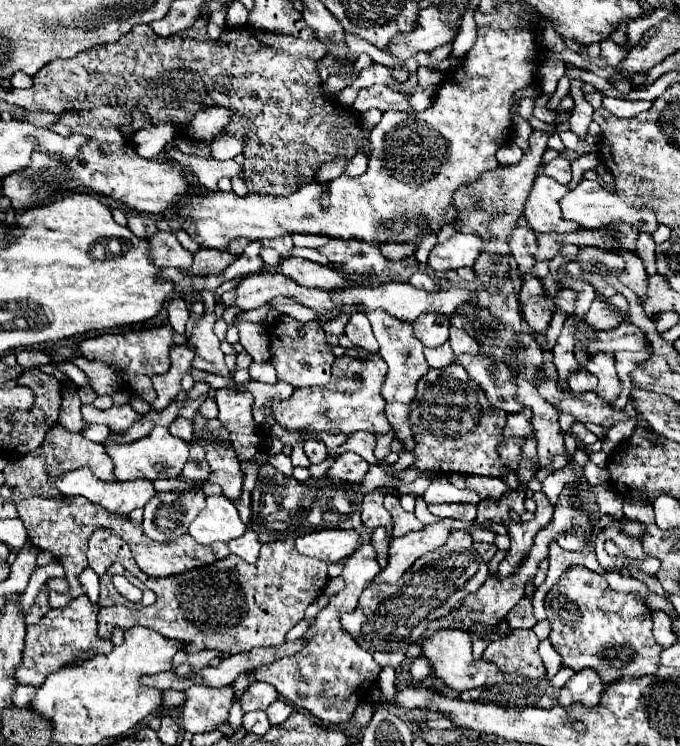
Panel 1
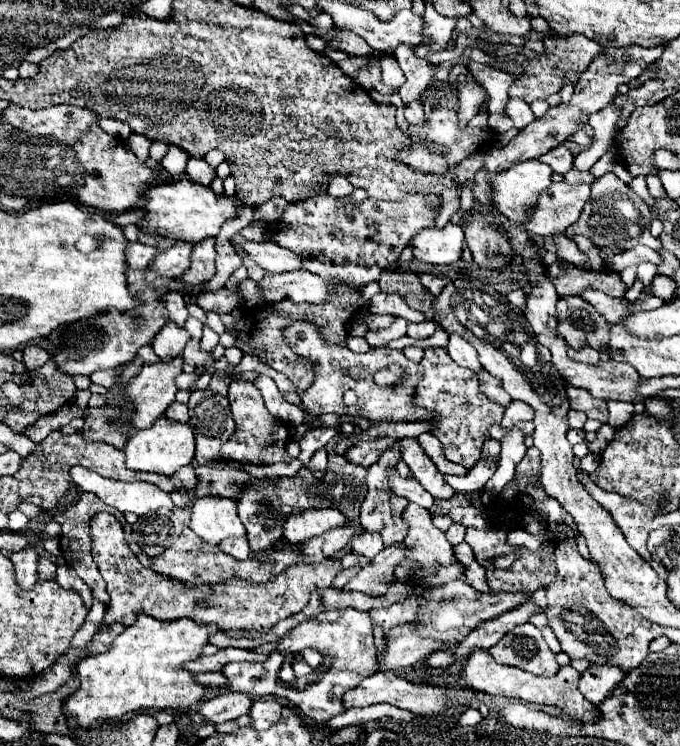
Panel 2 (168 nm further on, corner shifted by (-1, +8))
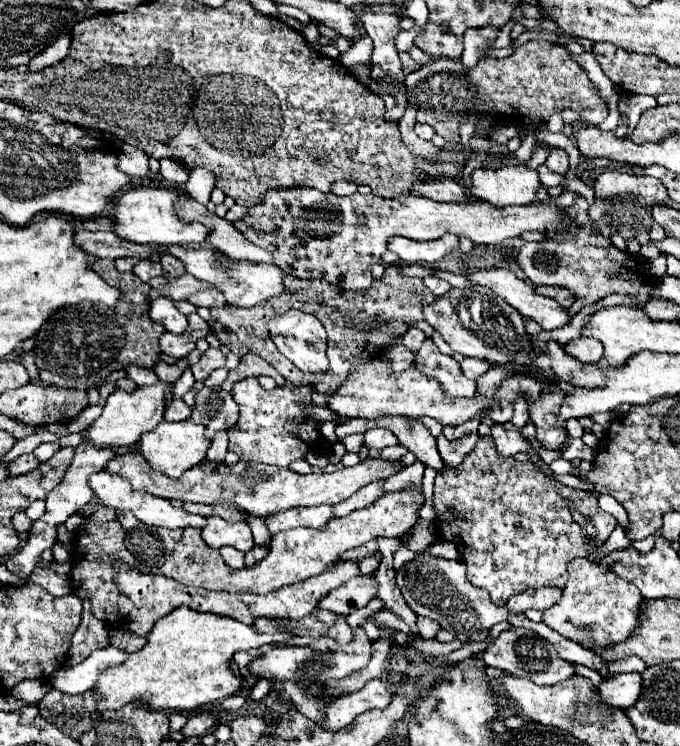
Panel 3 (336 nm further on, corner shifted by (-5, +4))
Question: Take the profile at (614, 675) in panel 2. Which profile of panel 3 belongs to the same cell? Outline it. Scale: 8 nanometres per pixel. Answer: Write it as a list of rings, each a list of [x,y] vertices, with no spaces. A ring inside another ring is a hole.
[[[615,673],[605,677],[597,687],[597,695],[601,695],[601,701],[619,709],[633,707],[639,693],[641,693],[639,673]]]

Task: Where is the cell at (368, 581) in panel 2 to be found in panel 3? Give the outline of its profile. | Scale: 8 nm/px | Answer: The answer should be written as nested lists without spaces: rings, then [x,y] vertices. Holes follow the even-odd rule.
[[[357,575],[349,583],[333,589],[319,601],[319,609],[327,609],[339,615],[349,615],[365,607],[377,595],[377,579],[373,575]]]

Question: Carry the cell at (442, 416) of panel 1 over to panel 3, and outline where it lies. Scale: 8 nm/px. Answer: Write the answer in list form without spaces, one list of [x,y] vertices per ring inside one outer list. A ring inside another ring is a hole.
[[[431,339],[423,343],[423,347],[415,353],[415,367],[425,373],[427,377],[433,377],[441,383],[443,391],[451,399],[461,399],[461,397],[473,397],[477,393],[477,383],[473,379],[467,379],[459,367],[459,363],[443,355]]]

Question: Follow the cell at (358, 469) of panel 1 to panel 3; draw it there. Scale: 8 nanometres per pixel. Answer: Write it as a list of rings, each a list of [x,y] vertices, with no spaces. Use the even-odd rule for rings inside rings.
[[[369,429],[365,433],[365,447],[367,449],[385,449],[385,447],[391,447],[391,445],[397,445],[399,441],[395,439],[395,435],[389,431],[389,429]]]

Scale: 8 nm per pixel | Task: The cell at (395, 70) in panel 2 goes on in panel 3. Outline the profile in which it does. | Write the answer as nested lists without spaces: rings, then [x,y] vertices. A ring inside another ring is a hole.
[[[385,3],[385,5],[365,5],[365,9],[359,13],[361,23],[365,23],[367,35],[373,39],[373,71],[371,71],[371,83],[369,89],[377,93],[387,107],[385,119],[397,123],[403,117],[403,111],[407,107],[407,95],[405,95],[405,73],[399,59],[399,51],[395,47],[395,35],[401,31],[401,11],[405,9],[403,3]]]

